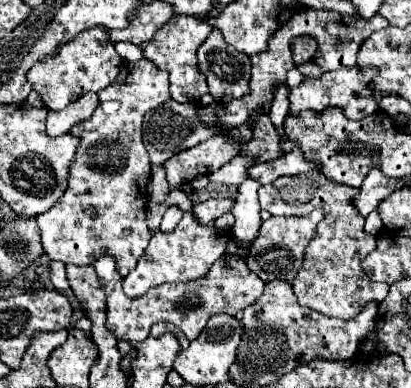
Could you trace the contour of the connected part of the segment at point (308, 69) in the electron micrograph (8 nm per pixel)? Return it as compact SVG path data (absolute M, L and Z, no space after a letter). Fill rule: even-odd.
M307 61L307 63L299 65L299 71L303 73L303 77L321 77L325 73L315 61Z

